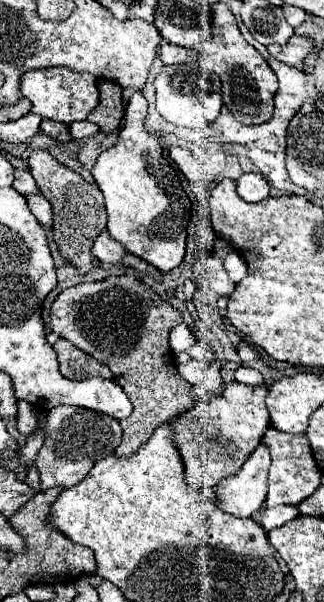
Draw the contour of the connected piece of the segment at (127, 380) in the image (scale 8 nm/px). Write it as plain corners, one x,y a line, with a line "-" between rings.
123,275
123,277
109,277
97,283
73,285
61,291
59,297
53,301
49,317
51,317
51,331
67,339
87,355
95,357
99,363
107,365
113,371
113,381
123,387
125,395
133,403
133,413
127,419
119,421
123,427
123,441
115,449
115,455
119,457
133,455
153,435
153,431
159,425
171,421
173,417
177,417
179,413
187,411
193,405
191,385
177,373
173,353
167,347
167,335
173,327
181,323
181,313
173,309
169,303
161,301
159,295
151,287
141,283
137,277

